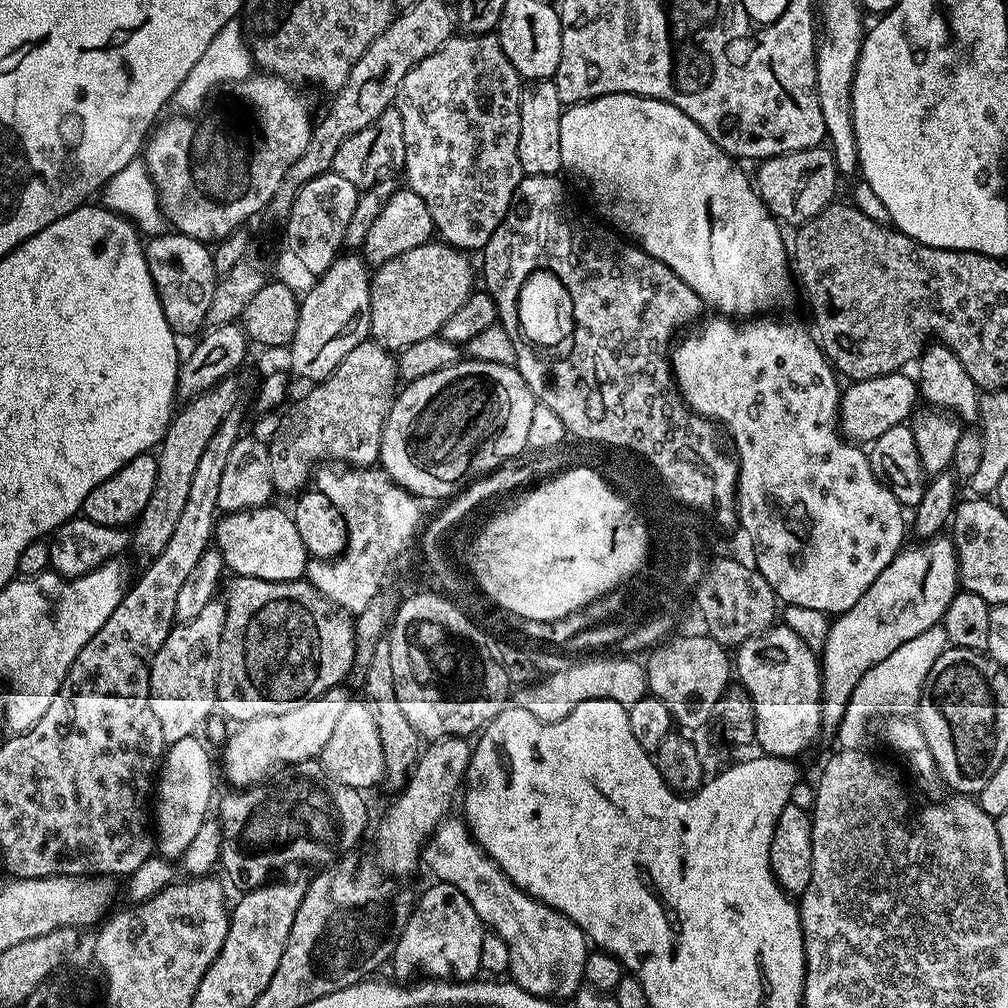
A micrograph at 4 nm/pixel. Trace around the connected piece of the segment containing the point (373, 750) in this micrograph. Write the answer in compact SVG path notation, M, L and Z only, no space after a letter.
M360 698L349 699L345 712L334 726L334 734L330 734L330 742L320 751L318 763L330 778L357 790L372 788L380 779L385 779L382 738L378 738L378 726L367 702Z

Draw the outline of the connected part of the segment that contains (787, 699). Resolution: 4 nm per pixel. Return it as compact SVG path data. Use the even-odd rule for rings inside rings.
M773 626L761 636L739 645L734 652L734 672L748 691L756 719L756 744L769 756L800 758L819 738L822 664L812 648L792 628Z

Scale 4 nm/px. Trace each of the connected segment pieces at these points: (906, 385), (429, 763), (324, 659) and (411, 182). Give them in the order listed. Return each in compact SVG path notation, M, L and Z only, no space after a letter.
M901 370L878 378L857 380L843 389L840 398L840 430L849 440L864 446L871 445L872 441L882 438L890 426L898 426L911 417L918 407L918 384L906 373Z
M447 736L423 745L415 768L407 777L400 797L388 808L388 813L376 828L374 855L380 867L392 878L408 878L422 864L424 845L438 825L449 815L452 795L461 791L464 775L472 757L473 745L463 736Z
M233 575L231 579L228 589L226 584L222 592L226 622L216 679L216 703L229 721L243 722L266 714L286 714L310 702L310 698L318 698L326 690L345 683L344 675L353 669L356 661L356 647L352 620L341 609L304 578L270 582Z
M492 34L486 36L453 35L452 39L447 40L437 52L422 58L422 62L418 62L418 66L414 66L410 70L410 74L406 74L406 78L402 78L402 86L398 90L394 105L402 114L402 135L406 137L406 158L402 172L403 175L408 175L407 187L411 188L414 194L418 194L418 198L422 198L422 202L426 202L426 210L430 210L432 227L443 243L451 244L452 247L461 250L469 250L468 248L483 250L486 242L490 242L490 234L494 234L494 230L498 230L502 218L507 214L510 202L514 198L514 190L522 179L518 162L521 87L522 77L517 74L512 63L506 58L499 39Z

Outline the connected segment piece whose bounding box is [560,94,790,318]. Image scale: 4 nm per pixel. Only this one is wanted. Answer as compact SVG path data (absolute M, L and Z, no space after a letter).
M610 94L602 98L587 100L581 104L567 105L561 111L560 125L562 126L564 168L567 171L572 171L576 176L581 176L588 183L593 198L600 203L600 208L604 211L603 219L615 225L625 237L635 241L658 262L662 262L670 270L674 270L674 274L678 274L678 278L682 278L682 282L686 282L686 286L690 286L690 290L694 290L694 294L698 294L707 307L709 304L710 307L716 308L712 310L729 318L752 318L757 314L764 314L772 310L772 307L787 294L790 252L789 249L788 252L784 249L784 236L780 233L781 225L762 202L760 193L756 191L749 173L747 176L740 169L743 167L733 157L727 156L689 116L682 114L682 110L678 110L664 100L655 100L649 96Z

